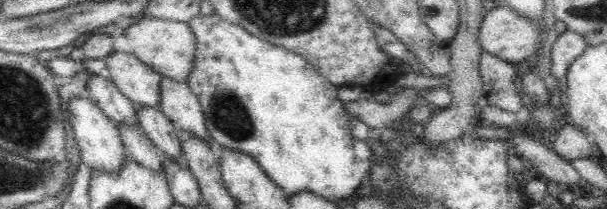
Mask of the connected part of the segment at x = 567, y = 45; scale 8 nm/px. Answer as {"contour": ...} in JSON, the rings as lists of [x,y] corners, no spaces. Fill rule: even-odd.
{"contour":[[[570,28],[560,32],[552,45],[550,72],[563,80],[569,65],[585,51],[587,46],[585,39],[578,32]]]}

